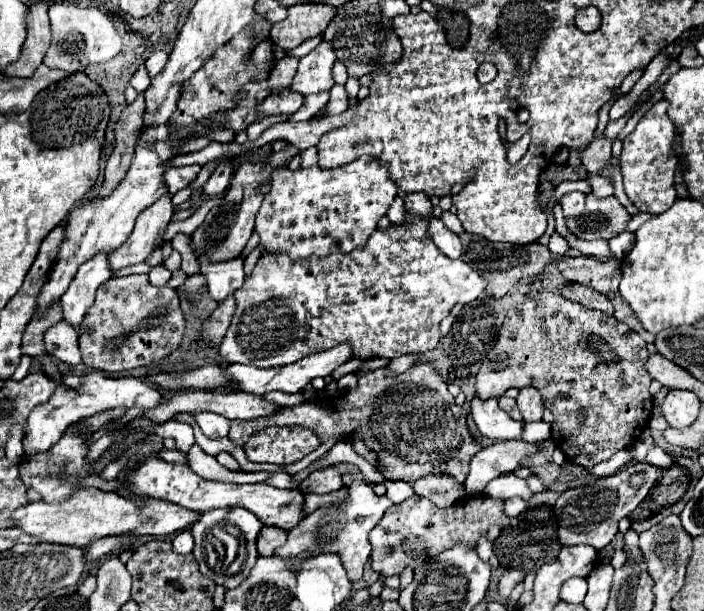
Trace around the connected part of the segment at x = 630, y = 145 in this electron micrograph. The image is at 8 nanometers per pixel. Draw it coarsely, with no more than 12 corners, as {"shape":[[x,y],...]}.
{"shape":[[646,112],[624,138],[624,190],[640,212],[676,200],[676,132]]}

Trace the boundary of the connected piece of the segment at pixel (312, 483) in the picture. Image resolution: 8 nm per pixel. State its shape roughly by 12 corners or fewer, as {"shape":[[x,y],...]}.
{"shape":[[336,466],[314,470],[302,494],[330,494],[342,488]]}

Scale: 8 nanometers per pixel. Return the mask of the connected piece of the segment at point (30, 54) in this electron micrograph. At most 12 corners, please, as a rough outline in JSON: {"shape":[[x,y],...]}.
{"shape":[[32,4],[22,60],[6,76],[30,78],[50,46],[46,4]]}

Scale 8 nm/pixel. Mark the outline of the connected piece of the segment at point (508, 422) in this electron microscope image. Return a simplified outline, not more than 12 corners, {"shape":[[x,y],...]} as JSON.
{"shape":[[472,400],[472,418],[490,440],[518,440],[524,424],[496,400]]}

